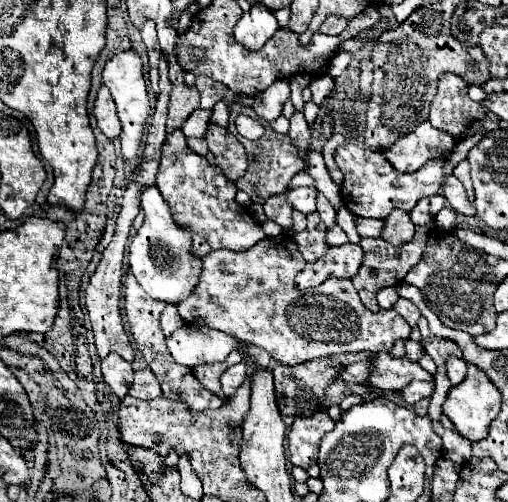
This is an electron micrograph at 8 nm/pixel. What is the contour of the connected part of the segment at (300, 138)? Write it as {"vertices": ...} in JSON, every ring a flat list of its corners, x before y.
{"vertices":[[294,113,292,119,290,119,290,131,288,131,288,137,292,139,294,147,298,149,298,155,306,161,306,153,310,149,310,141,312,141,312,135,310,135,310,127,304,119,304,113]]}

